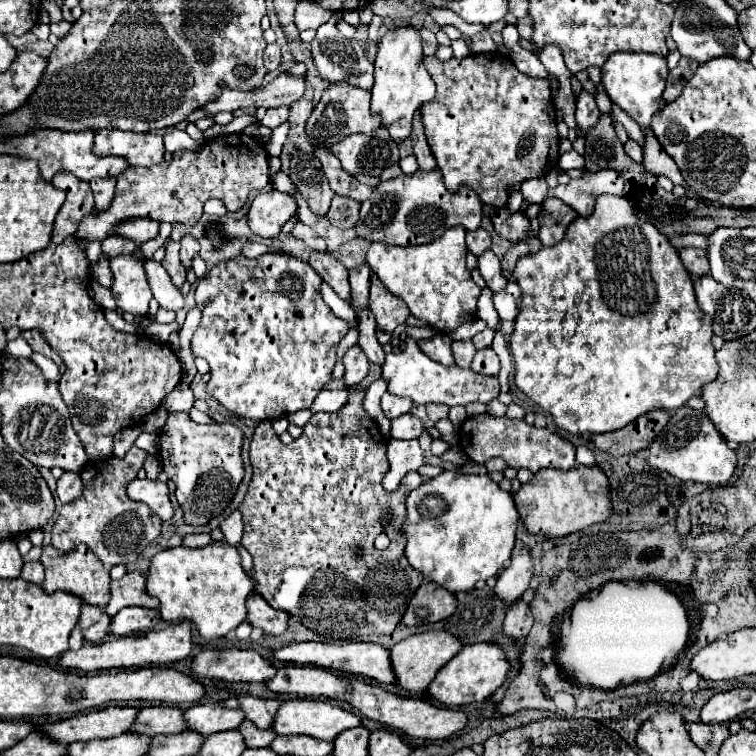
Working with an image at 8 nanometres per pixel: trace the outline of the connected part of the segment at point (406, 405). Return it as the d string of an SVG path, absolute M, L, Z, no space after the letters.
M385 393L381 397L381 409L383 409L385 417L389 417L389 419L395 419L395 417L407 413L411 407L413 407L411 401L407 401L403 397L391 397L389 393Z

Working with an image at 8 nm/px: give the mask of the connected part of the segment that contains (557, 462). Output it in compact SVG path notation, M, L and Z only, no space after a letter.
M489 413L471 417L465 421L465 429L461 425L459 429L459 439L463 451L473 459L475 463L485 463L491 457L503 457L509 467L515 469L529 469L529 471L539 471L543 467L553 467L553 469L571 469L575 467L575 447L571 441L559 437L557 433L549 429L537 429L535 425L529 425L525 419L509 419L509 417L493 417Z

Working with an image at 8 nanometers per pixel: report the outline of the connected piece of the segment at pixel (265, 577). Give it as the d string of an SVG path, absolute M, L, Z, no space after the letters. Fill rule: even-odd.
M349 389L349 401L337 413L313 413L303 427L303 435L291 445L279 441L271 421L261 421L249 445L253 479L239 507L245 525L241 543L253 557L251 577L257 581L255 591L275 609L301 617L301 623L311 631L337 641L363 639L371 633L391 635L401 623L413 593L423 583L423 573L407 563L403 551L407 537L401 529L407 519L407 495L423 483L423 477L409 473L403 477L397 491L387 493L383 489L381 479L389 469L387 443L379 429L373 429L371 417L363 411L363 395L365 391ZM387 505L395 517L387 529L381 529L379 515ZM379 533L391 539L389 547L383 551L375 547L375 537Z

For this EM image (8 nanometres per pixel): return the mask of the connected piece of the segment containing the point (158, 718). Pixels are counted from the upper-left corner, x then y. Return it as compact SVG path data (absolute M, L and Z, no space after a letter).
M153 705L143 707L135 719L131 731L141 735L159 735L159 733L181 733L187 731L187 721L183 709L175 705Z

